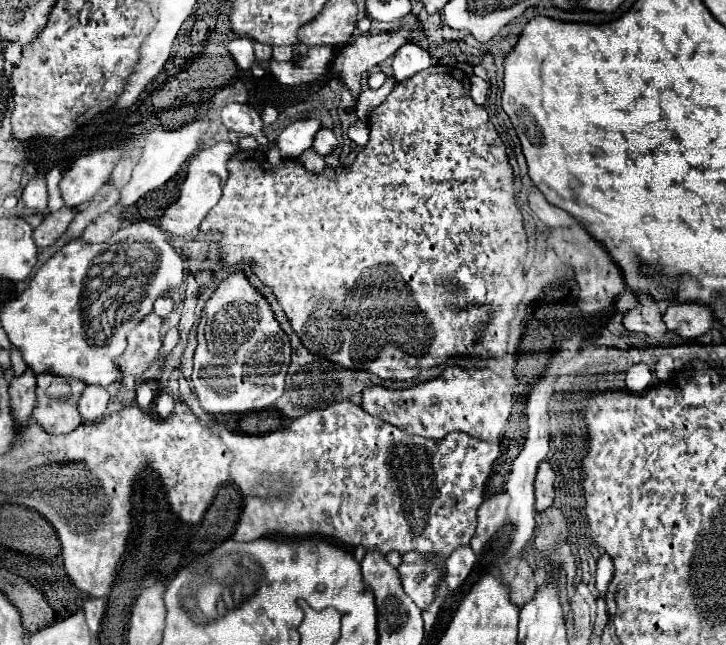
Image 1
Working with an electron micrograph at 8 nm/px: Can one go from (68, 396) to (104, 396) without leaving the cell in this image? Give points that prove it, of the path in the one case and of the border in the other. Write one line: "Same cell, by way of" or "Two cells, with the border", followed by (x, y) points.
Two cells, with the border (83, 422), (82, 416), (78, 411), (77, 404), (80, 400), (80, 395), (82, 394), (82, 391), (85, 389), (85, 384)

